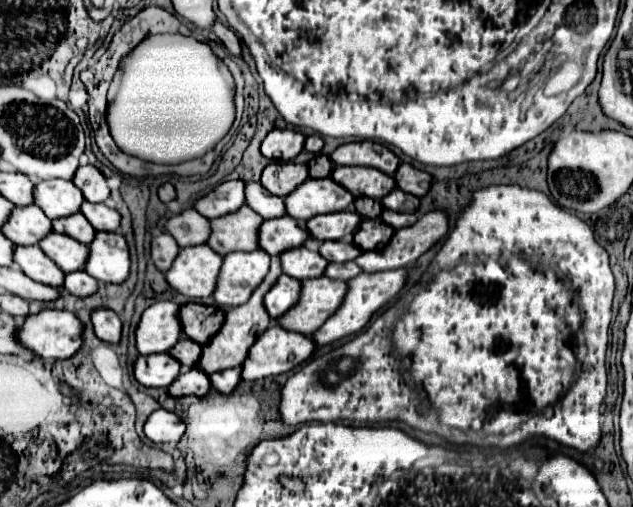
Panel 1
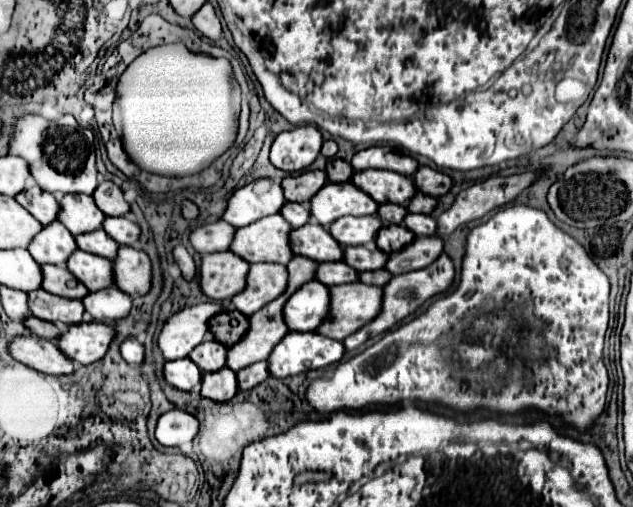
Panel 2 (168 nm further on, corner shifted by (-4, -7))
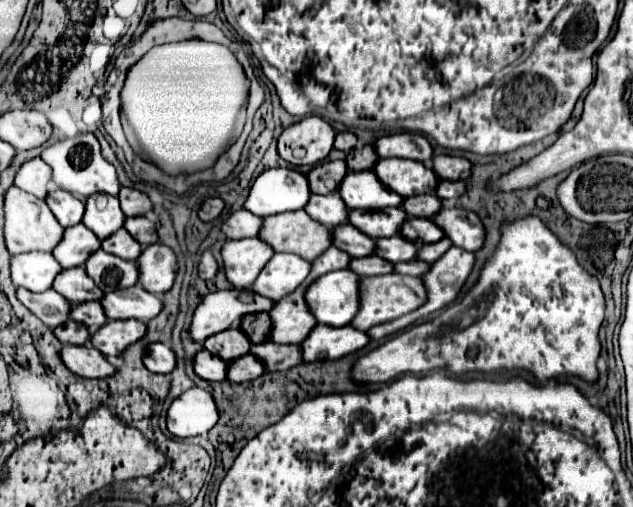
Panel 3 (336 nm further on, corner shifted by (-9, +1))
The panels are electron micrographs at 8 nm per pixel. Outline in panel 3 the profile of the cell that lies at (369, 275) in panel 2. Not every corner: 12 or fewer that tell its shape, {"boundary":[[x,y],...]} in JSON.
{"boundary":[[426,261],[396,263],[396,273],[422,277],[432,263]]}

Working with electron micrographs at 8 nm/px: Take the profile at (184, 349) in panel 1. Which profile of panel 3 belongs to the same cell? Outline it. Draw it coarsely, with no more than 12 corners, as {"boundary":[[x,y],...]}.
{"boundary":[[230,327],[204,341],[204,349],[234,361],[252,343],[242,329]]}

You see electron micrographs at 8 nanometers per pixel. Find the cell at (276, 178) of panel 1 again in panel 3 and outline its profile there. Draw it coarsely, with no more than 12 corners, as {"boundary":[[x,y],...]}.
{"boundary":[[328,161],[308,173],[312,193],[336,193],[346,161]]}

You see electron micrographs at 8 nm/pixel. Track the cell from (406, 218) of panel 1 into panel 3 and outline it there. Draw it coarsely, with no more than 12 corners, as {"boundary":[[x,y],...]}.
{"boundary":[[444,207],[432,221],[456,247],[482,249],[486,229],[474,211]]}

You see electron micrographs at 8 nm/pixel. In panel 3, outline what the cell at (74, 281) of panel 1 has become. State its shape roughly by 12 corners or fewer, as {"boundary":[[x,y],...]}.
{"boundary":[[142,285],[106,293],[108,319],[158,317],[162,299]]}

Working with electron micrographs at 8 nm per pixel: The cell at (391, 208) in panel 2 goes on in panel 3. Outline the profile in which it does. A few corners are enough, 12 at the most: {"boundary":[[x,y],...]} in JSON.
{"boundary":[[416,195],[404,201],[410,217],[434,217],[442,199]]}

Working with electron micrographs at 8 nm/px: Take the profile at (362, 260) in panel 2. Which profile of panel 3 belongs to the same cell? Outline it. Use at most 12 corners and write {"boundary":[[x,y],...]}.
{"boundary":[[402,235],[378,239],[376,255],[390,263],[416,259],[418,247]]}

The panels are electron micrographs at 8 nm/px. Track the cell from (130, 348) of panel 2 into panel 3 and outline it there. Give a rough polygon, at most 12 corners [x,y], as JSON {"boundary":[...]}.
{"boundary":[[154,343],[144,355],[152,373],[172,373],[176,355],[170,347]]}

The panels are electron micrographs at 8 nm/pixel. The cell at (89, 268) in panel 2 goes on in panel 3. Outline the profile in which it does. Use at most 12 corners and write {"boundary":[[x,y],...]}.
{"boundary":[[102,249],[86,273],[104,293],[138,285],[136,263]]}

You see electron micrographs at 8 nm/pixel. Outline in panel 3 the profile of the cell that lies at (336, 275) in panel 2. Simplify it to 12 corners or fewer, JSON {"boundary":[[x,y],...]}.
{"boundary":[[362,257],[350,269],[362,277],[394,273],[394,263],[382,257]]}

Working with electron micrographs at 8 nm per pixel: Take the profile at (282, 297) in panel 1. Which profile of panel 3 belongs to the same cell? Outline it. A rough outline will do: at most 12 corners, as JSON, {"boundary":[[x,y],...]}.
{"boundary":[[350,269],[316,279],[306,301],[318,323],[350,325],[362,277]]}

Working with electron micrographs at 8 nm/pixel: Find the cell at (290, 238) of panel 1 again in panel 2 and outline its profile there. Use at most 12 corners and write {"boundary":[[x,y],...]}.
{"boundary":[[321,225],[293,229],[295,255],[341,261],[343,247]]}

